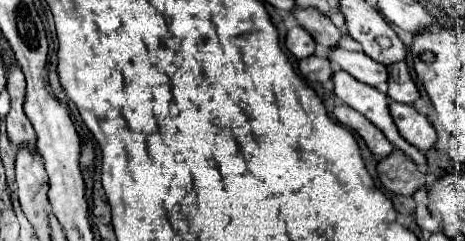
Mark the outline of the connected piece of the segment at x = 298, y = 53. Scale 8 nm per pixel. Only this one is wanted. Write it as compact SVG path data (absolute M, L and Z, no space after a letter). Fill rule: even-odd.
M295 26L295 28L291 28L291 30L287 32L287 36L285 36L285 48L287 48L297 60L301 60L301 58L307 58L307 56L311 56L311 54L315 52L315 40L307 34L307 30Z

